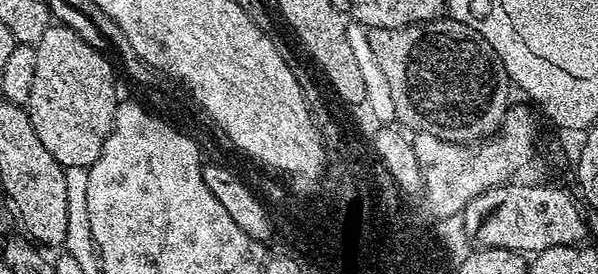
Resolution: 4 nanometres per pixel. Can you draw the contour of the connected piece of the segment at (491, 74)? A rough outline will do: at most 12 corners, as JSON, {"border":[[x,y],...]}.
{"border":[[451,18],[368,37],[405,129],[499,132],[502,58]]}

